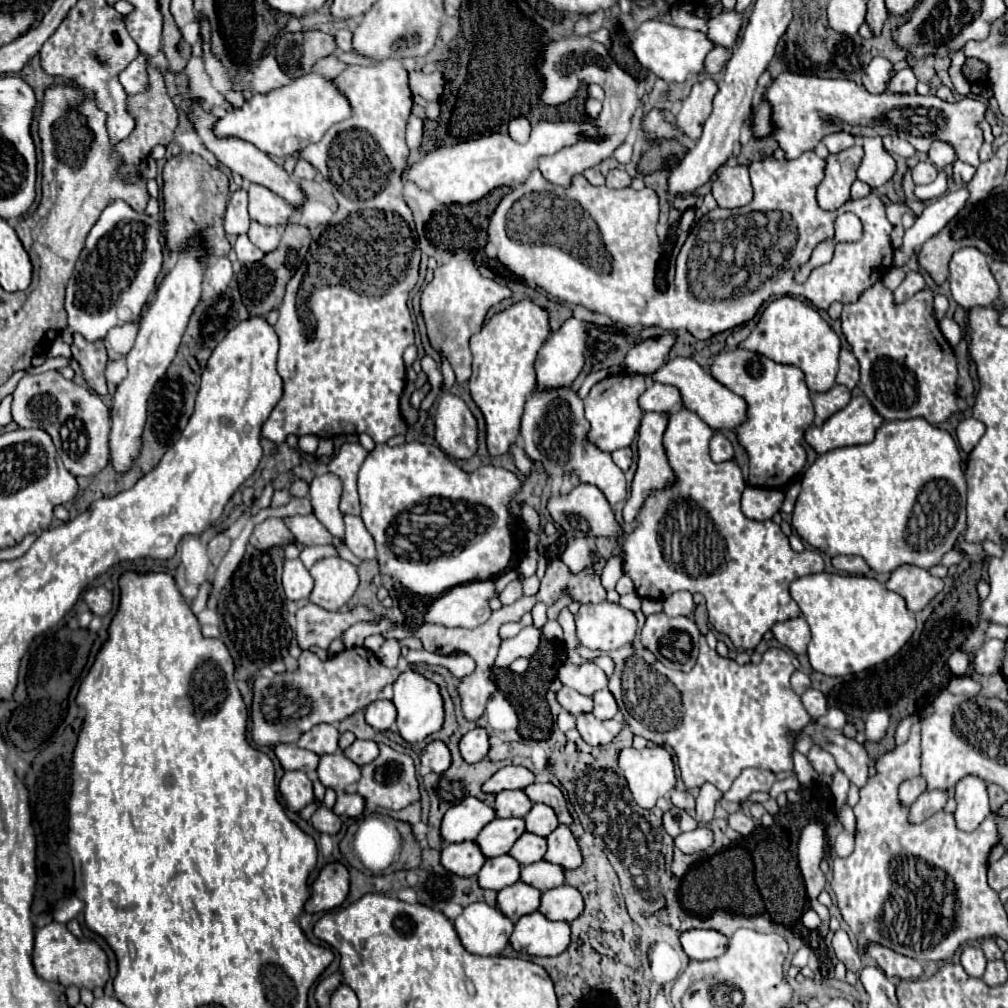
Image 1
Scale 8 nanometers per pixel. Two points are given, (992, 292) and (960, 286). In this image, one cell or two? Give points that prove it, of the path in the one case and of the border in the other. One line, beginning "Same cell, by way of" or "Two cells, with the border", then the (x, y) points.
Same cell, by way of (972, 276)

